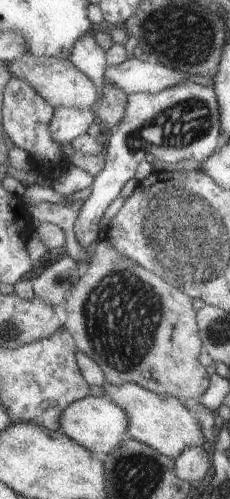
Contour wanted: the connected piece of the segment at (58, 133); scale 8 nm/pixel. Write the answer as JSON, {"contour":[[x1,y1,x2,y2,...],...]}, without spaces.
{"contour":[[56,107,51,120,52,136,56,145,70,143,80,134,86,134,90,124,96,120,92,107,80,109,78,107]]}

